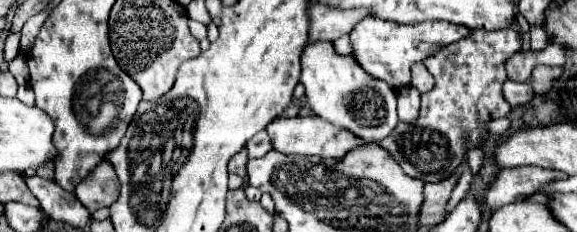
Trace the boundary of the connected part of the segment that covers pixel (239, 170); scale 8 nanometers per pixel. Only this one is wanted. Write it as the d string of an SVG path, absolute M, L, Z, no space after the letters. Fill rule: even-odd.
M242 148L236 156L232 156L232 160L228 162L228 170L230 172L234 172L234 174L240 174L242 178L246 176L246 160L248 160L248 156L246 156L248 152L246 152L246 148Z

